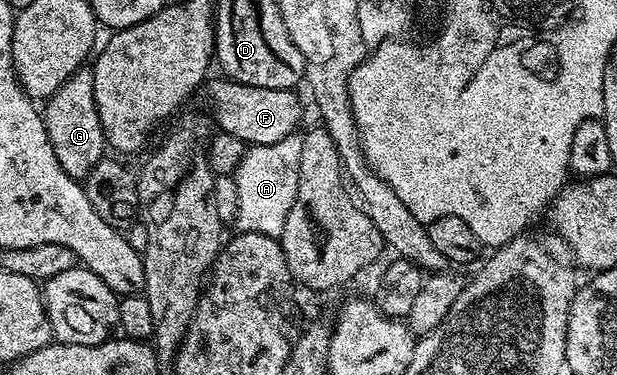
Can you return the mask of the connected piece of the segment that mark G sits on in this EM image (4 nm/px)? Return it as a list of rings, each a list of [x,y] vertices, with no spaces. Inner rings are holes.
[[[81,69],[72,74],[47,100],[42,115],[44,127],[48,130],[48,140],[58,157],[58,165],[71,179],[83,181],[91,173],[99,159],[105,158],[106,140],[102,121],[94,101],[94,81],[87,70]]]

